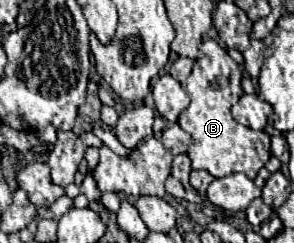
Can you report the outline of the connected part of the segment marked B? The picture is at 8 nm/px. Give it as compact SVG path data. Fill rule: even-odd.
M205 40L201 58L197 58L191 76L186 80L191 104L179 116L179 126L191 134L193 142L187 150L193 170L207 170L215 178L243 172L255 180L257 172L267 164L271 152L269 136L261 130L251 130L231 116L231 106L241 98L241 70L237 62L215 40Z

